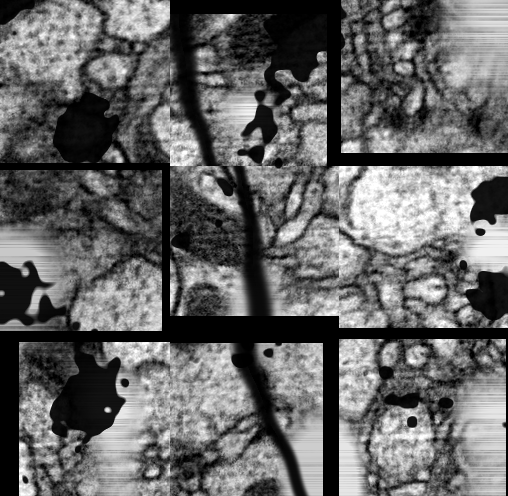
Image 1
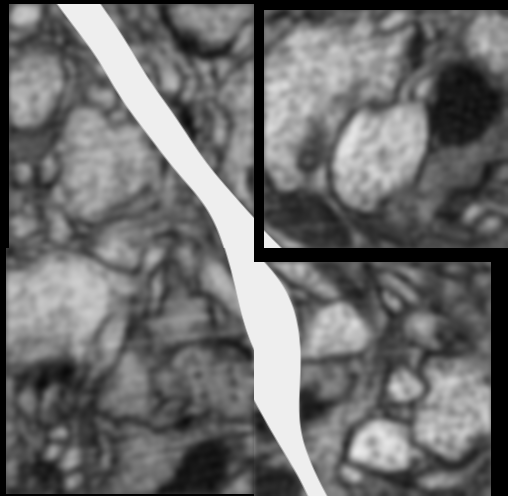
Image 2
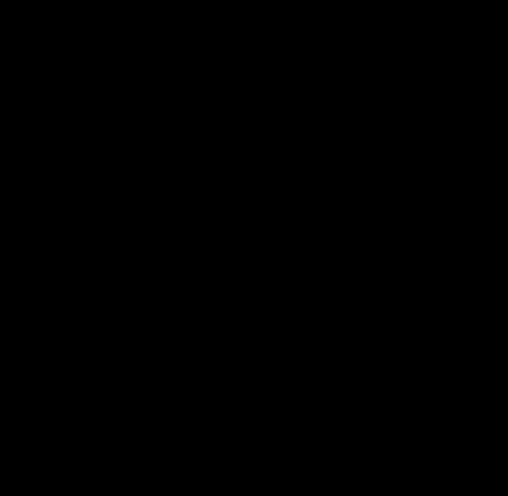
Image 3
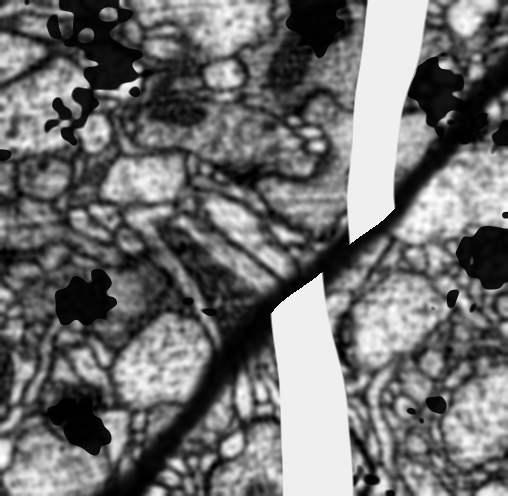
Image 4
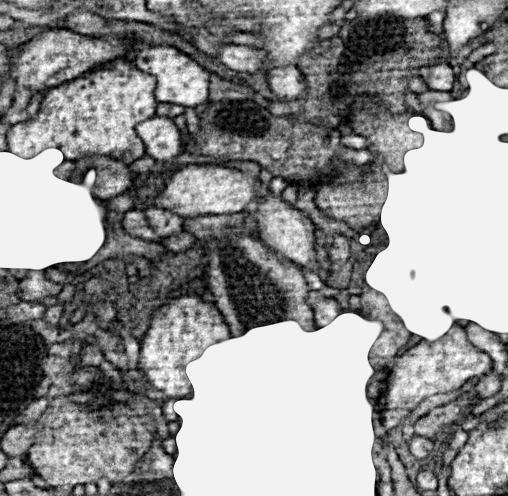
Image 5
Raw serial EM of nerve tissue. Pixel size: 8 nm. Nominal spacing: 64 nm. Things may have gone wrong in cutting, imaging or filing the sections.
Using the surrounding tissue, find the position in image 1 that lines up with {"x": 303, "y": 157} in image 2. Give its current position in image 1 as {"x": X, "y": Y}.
{"x": 211, "y": 296}

